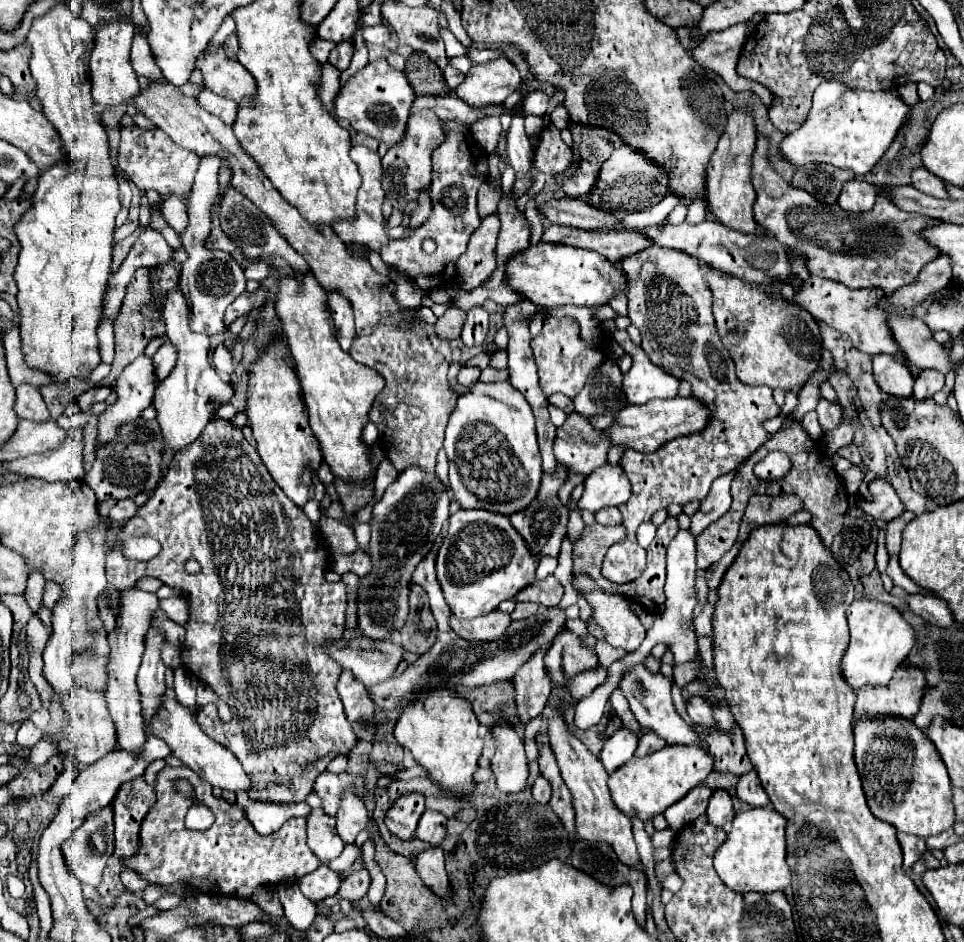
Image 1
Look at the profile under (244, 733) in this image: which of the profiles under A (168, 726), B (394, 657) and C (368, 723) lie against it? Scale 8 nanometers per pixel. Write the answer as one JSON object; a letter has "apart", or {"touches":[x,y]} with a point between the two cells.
{"A":{"touches":[226,747]},"B":{"touches":[329,655]},"C":{"touches":[343,707]}}

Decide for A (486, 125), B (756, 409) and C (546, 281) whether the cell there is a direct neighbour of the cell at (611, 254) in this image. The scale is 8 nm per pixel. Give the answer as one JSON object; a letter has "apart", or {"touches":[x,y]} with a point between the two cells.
{"A":"apart","B":{"touches":[634,252]},"C":{"touches":[583,248]}}

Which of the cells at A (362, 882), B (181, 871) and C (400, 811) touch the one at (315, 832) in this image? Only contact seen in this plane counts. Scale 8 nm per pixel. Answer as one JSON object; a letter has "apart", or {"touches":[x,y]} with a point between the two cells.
{"A":"apart","B":{"touches":[307,843]},"C":"apart"}

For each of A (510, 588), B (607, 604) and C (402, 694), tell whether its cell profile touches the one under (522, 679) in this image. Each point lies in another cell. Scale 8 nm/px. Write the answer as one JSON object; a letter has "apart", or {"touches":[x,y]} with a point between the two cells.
{"A":"apart","B":"apart","C":{"touches":[526,662]}}

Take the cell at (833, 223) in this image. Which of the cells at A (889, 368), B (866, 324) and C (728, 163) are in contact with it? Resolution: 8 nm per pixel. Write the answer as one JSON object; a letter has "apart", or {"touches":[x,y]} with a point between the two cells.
{"A":"apart","B":{"touches":[847,285]},"C":{"touches":[751,182]}}

